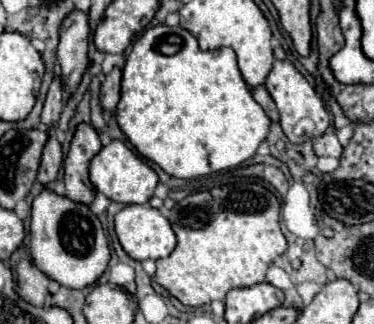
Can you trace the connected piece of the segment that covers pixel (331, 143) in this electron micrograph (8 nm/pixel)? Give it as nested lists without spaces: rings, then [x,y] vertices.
[[[329,128],[323,136],[319,136],[319,138],[313,140],[313,150],[315,150],[317,156],[333,156],[333,158],[339,158],[343,148],[341,148],[335,132]]]

